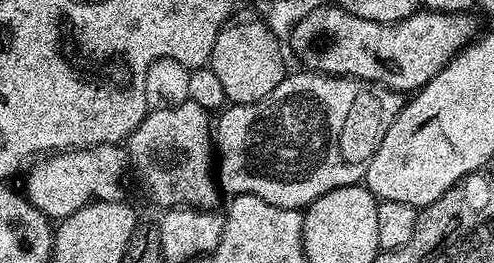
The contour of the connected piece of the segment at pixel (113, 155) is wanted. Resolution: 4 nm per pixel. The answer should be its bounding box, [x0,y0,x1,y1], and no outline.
[25,143,128,221]

